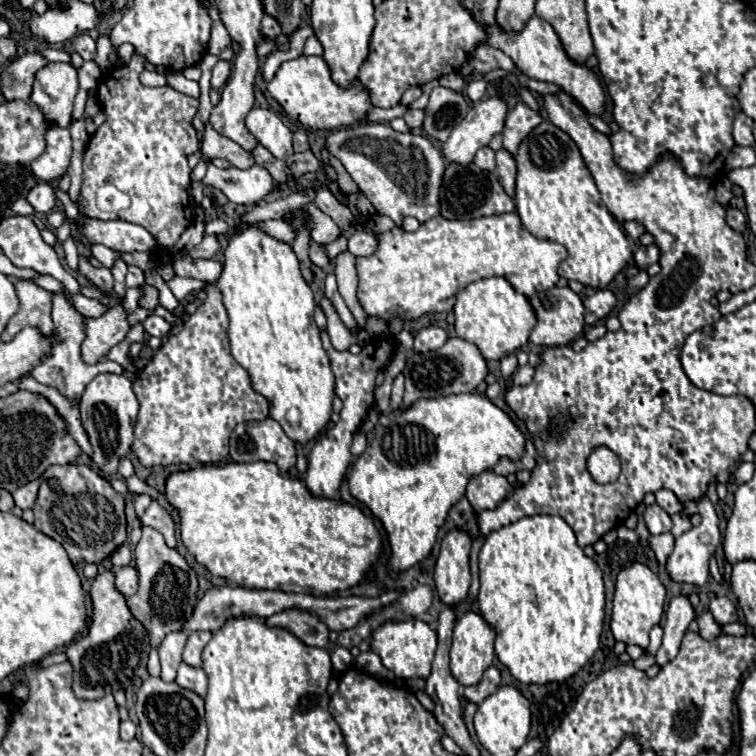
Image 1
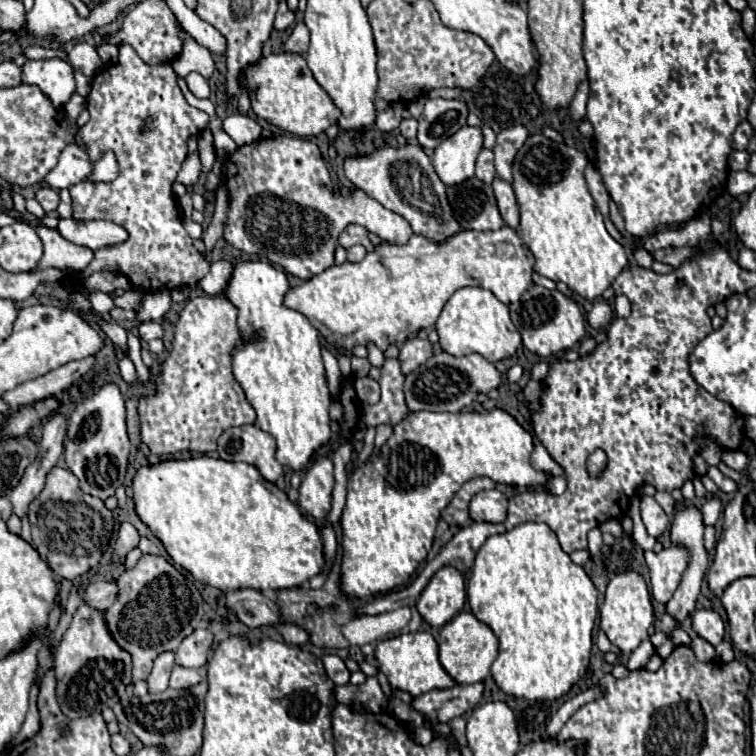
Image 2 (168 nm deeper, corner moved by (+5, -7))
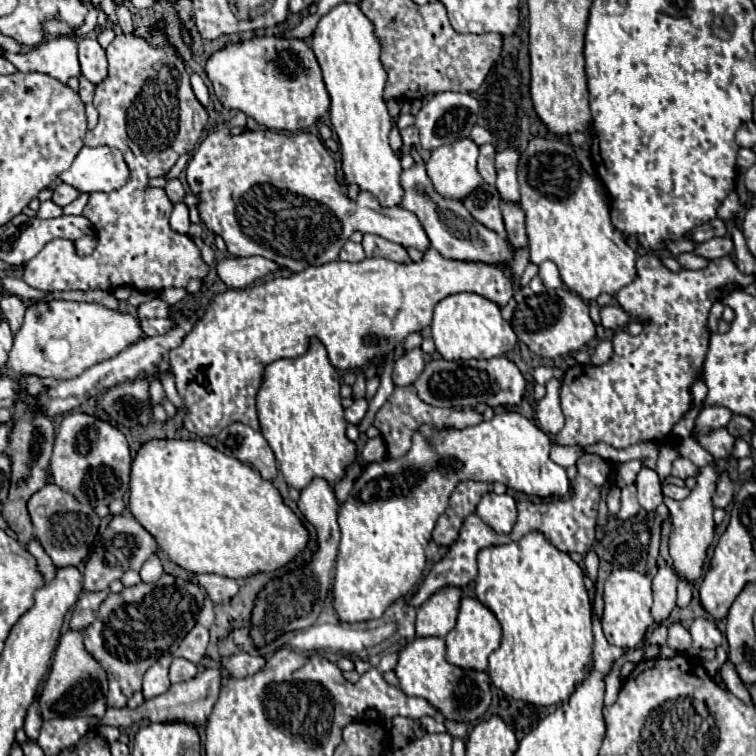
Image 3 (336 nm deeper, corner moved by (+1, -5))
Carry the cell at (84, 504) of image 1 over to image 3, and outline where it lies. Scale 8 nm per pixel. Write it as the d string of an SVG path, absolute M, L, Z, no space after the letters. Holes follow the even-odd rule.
M48 483L46 487L42 487L38 493L34 493L28 499L28 513L34 525L36 539L40 541L44 551L50 555L56 567L78 565L88 555L90 543L100 527L100 517L94 513L90 505L76 503L72 495L68 495L54 483Z

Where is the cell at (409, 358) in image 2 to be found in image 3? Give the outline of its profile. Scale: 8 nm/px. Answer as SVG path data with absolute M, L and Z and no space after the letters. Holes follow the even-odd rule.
M414 349L414 351L402 355L398 361L394 361L394 371L392 371L394 385L396 387L398 385L402 385L402 387L412 385L418 379L418 375L422 373L422 369L424 369L424 359L426 359L424 351Z

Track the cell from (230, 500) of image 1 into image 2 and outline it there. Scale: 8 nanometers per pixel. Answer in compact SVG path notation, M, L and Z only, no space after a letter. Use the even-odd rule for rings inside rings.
M204 455L142 467L134 477L134 503L138 517L164 543L172 561L190 571L196 581L220 591L296 589L322 573L324 545L318 525L250 463L230 463Z

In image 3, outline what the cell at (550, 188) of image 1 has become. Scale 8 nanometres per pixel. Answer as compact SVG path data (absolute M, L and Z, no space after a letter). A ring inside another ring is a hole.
M534 137L518 163L518 183L522 201L520 207L526 213L526 233L530 261L540 265L542 261L554 261L564 285L578 293L584 301L592 301L602 293L616 295L618 289L636 279L636 253L624 241L624 237L612 227L610 211L604 203L600 183L592 179L580 165L574 149L562 139L542 139Z

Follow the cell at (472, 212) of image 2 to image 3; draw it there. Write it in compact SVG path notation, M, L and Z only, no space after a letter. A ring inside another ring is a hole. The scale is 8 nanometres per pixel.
M486 183L480 185L474 193L470 193L464 199L464 207L484 227L504 235L504 221L502 221L502 213L500 213L500 195L498 195L496 187L486 185Z

